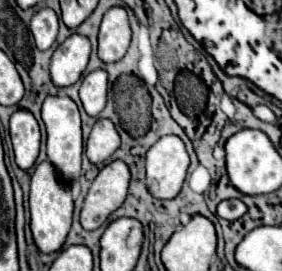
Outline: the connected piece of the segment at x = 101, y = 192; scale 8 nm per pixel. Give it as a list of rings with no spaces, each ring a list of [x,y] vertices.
[[[122,160],[106,164],[84,198],[80,214],[82,226],[86,230],[100,228],[108,220],[108,216],[124,204],[128,196],[128,186],[130,186],[128,164]]]

